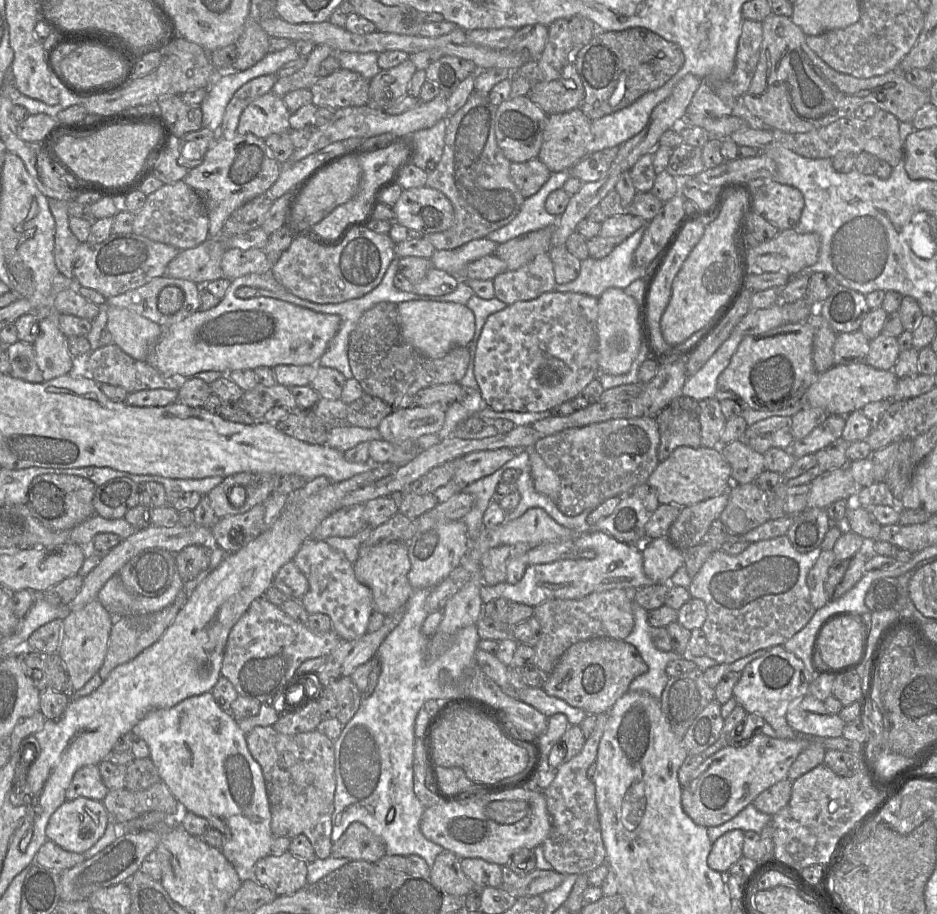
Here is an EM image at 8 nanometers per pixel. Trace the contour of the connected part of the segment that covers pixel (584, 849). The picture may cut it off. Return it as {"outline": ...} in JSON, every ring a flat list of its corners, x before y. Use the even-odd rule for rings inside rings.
{"outline":[[608,713,597,715,595,729,582,750,555,770,555,778,543,792,551,816,552,828,542,843,545,859,554,871,564,874,588,874,606,863,599,814,596,805,595,785,587,778,587,770,596,761,600,740,603,736]]}

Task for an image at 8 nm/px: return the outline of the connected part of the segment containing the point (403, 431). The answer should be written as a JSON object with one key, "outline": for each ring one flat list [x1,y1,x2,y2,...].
{"outline":[[441,403,395,408,377,427,381,439,399,446,406,440,417,441,422,435,437,434,444,424,446,408]]}

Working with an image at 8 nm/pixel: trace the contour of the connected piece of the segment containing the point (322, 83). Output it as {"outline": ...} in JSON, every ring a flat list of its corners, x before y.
{"outline":[[339,68,320,78,311,88,312,104,333,110,351,106,365,106,370,81,360,74]]}

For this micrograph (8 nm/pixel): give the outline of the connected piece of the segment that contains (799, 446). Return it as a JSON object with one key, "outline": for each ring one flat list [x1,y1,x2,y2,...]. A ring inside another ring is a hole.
{"outline":[[830,415,826,421,815,428,807,437,794,441,785,450,796,459,819,450,841,439,846,424,846,416]]}

